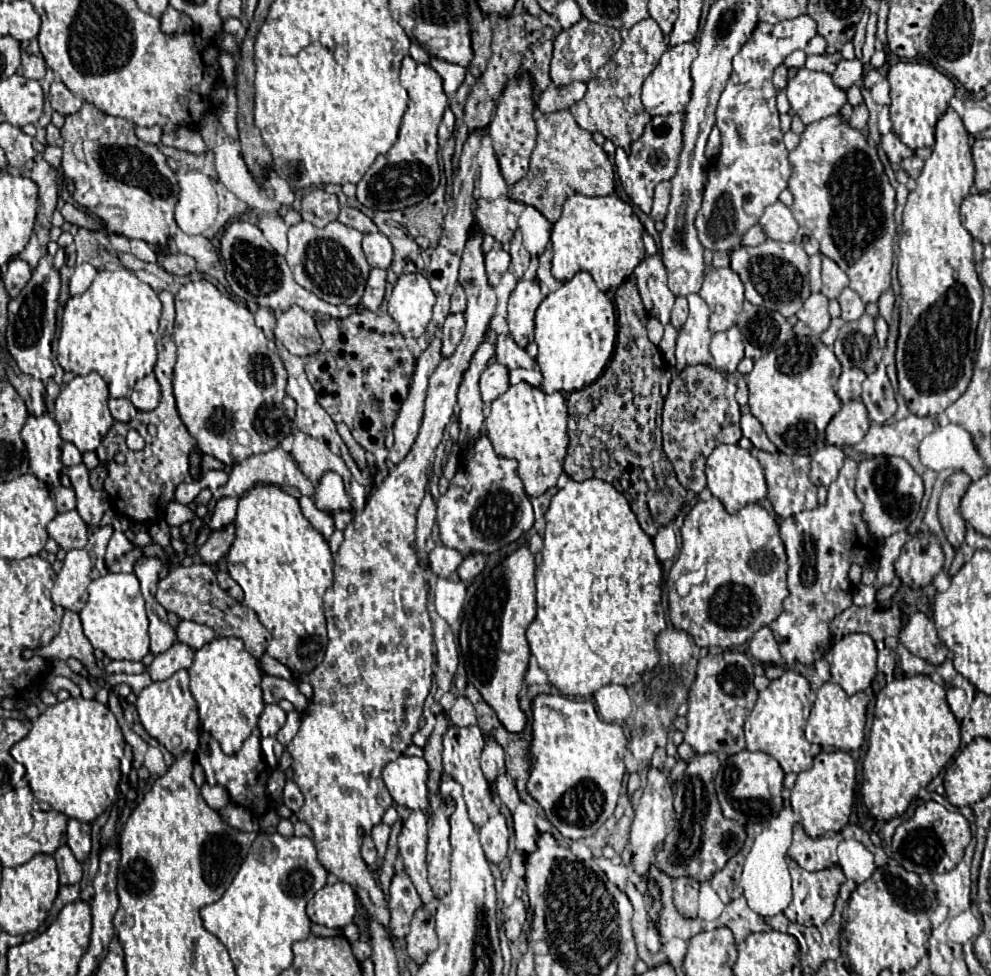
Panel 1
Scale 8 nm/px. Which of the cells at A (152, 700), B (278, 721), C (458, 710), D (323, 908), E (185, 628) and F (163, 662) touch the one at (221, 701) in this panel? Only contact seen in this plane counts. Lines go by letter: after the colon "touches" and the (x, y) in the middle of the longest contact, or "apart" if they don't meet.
A: touches (194, 699)
B: touches (259, 716)
C: apart
D: apart
E: touches (206, 643)
F: touches (192, 660)

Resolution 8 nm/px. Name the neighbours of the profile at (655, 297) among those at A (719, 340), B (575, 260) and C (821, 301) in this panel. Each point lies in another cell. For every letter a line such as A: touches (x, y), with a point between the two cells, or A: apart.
A: apart
B: touches (637, 265)
C: apart

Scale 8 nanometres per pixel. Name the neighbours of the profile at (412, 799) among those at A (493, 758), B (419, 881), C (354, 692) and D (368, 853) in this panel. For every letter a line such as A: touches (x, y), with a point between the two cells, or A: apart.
A: apart
B: touches (421, 811)
C: touches (383, 778)
D: apart

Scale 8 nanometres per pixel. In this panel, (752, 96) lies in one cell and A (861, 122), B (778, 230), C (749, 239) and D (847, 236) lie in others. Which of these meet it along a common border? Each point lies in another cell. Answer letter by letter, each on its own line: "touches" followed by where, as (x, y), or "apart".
A: apart
B: touches (765, 208)
C: touches (744, 232)
D: touches (791, 170)

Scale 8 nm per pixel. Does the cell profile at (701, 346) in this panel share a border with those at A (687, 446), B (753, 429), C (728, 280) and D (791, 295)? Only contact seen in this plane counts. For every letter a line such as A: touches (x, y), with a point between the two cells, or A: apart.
A: touches (692, 365)
B: apart
C: touches (709, 309)
D: apart

